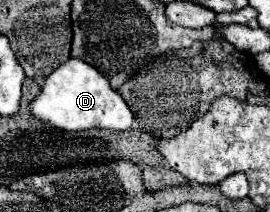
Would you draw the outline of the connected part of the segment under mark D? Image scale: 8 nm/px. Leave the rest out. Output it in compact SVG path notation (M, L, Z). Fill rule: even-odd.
M69 59L65 65L55 69L47 79L41 95L31 103L31 111L41 121L51 123L63 131L85 131L85 129L109 129L127 131L133 127L133 113L119 93L109 87L109 81L91 65L81 59Z

